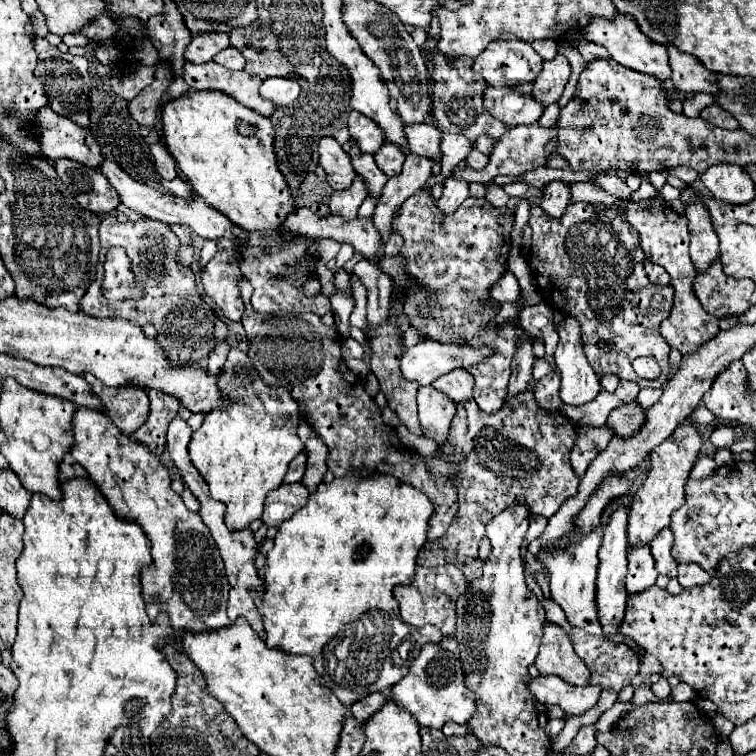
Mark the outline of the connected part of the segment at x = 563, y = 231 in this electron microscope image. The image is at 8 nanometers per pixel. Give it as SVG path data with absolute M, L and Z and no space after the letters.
M587 202L569 204L565 214L555 222L547 216L537 204L531 206L529 226L533 230L533 244L527 256L527 264L533 276L533 282L543 298L557 312L567 312L577 318L581 324L583 346L597 346L599 342L611 344L619 354L625 354L629 360L637 356L653 356L661 366L661 376L651 384L641 384L647 388L661 388L669 378L669 344L659 334L659 324L671 312L673 290L669 286L655 286L647 280L643 270L643 252L639 248L639 234L631 224L623 220L619 208L601 208Z

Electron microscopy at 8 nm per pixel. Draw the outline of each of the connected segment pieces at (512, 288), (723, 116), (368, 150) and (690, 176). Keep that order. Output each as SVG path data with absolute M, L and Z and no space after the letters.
M505 272L499 282L495 282L491 286L491 300L495 300L495 304L503 304L503 302L513 302L519 296L519 282L513 276L513 272Z
M707 106L703 112L701 112L701 118L703 120L707 120L707 122L711 122L711 124L715 124L715 126L719 126L719 128L727 128L727 130L735 130L735 128L739 128L739 122L727 112L727 110L723 110L721 106Z
M351 112L349 122L347 122L347 130L349 130L351 140L365 154L375 154L383 146L381 128L375 122L371 122L367 116L361 116L359 112Z
M678 166L668 170L669 174L681 179L684 183L690 184L699 177L699 174L692 168L686 166Z

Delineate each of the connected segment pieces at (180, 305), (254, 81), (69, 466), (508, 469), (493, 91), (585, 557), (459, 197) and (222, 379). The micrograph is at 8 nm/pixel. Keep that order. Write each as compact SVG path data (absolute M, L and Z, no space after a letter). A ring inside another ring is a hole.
M105 216L99 234L101 234L101 254L107 252L111 246L123 246L129 250L133 270L137 272L137 280L145 286L147 296L143 300L125 300L117 302L115 310L111 310L111 304L101 296L99 284L91 284L81 298L81 310L95 318L109 318L119 316L125 320L131 320L139 326L145 326L149 322L157 328L157 342L167 350L169 358L173 362L201 362L209 356L209 352L225 342L227 326L213 314L213 310L201 300L197 286L195 286L195 274L191 268L183 268L177 264L177 248L179 238L171 232L171 228L163 222L143 218L133 224L121 224L117 218Z
M213 60L205 62L205 64L185 62L183 80L189 84L191 90L223 92L223 94L231 96L233 100L237 100L239 104L243 104L243 106L247 106L267 118L277 108L271 100L267 100L259 94L259 86L261 86L259 76L251 76L245 70L241 70L241 72L227 70L219 64L215 64Z
M67 454L59 466L59 476L61 476L61 482L67 482L71 478L89 478L89 474L81 468L81 464L75 462L75 458L71 454Z
M531 390L513 396L495 414L479 410L473 398L459 402L457 414L451 422L449 440L445 446L441 446L441 452L461 452L467 456L465 462L451 464L437 458L427 458L431 472L439 472L447 478L461 474L461 480L453 480L459 494L459 510L451 520L445 536L441 536L429 548L419 550L417 564L455 564L469 582L479 578L483 574L483 562L477 558L477 544L485 536L485 526L493 516L521 500L529 506L531 514L549 518L559 510L563 500L575 496L579 478L575 478L569 462L573 442L575 426L571 420L559 412L547 412L539 408Z
M487 88L483 98L484 106L490 109L493 115L499 112L499 120L507 126L519 126L519 124L533 124L541 118L545 106L539 104L533 96L521 94L511 88ZM499 102L499 106L493 106Z
M589 534L579 538L573 546L569 546L567 550L555 550L555 552L539 552L539 560L545 564L545 568L551 572L551 600L557 602L569 624L583 628L585 632L591 635L607 638L613 644L621 644L623 635L605 636L599 620L597 620L597 610L595 610L595 578L597 578L597 552L601 546L601 536L599 534Z
M449 178L443 184L443 194L437 200L437 208L443 210L443 214L451 214L461 206L465 198L469 198L469 184L465 180Z
M231 350L219 374L219 386L231 398L231 406L211 410L189 442L193 466L207 482L211 496L227 506L225 524L235 532L261 518L267 492L283 484L289 462L303 452L297 436L297 402L285 388L267 386L255 368L243 370L243 356L239 350Z

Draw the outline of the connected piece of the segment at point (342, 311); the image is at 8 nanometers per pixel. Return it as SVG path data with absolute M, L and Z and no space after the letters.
M335 292L333 296L331 296L331 306L333 306L333 310L337 312L337 316L339 316L339 332L341 332L341 336L343 338L347 338L349 336L349 328L351 328L351 324L349 324L349 314L353 312L353 306L355 306L355 300L353 300L353 296L351 294L347 294L347 292Z

